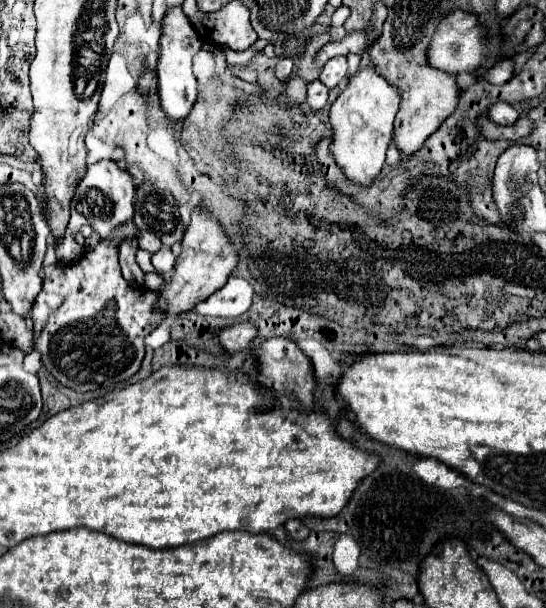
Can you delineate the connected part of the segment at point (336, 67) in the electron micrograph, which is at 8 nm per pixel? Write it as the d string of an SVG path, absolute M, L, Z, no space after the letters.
M335 57L335 59L331 59L331 61L325 63L319 81L325 87L333 89L335 85L339 85L339 79L343 79L345 73L347 73L347 57Z

